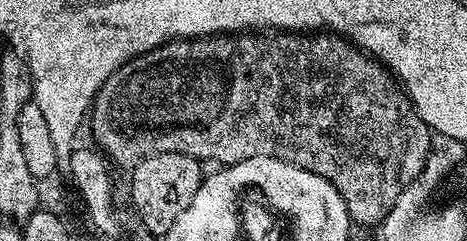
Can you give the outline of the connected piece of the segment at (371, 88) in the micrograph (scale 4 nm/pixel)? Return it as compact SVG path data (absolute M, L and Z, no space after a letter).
M253 30L239 34L217 34L214 36L197 36L169 40L167 44L159 44L141 56L127 60L97 92L90 109L90 124L92 120L92 136L97 140L99 151L113 165L121 164L125 170L131 169L142 158L150 158L153 154L186 154L190 158L214 158L224 166L246 162L250 158L278 158L282 162L290 162L302 170L310 170L310 174L318 174L318 178L326 178L338 194L342 194L342 202L346 202L346 210L350 214L353 225L379 225L402 194L406 185L414 182L416 175L423 170L429 153L433 151L432 139L434 133L422 122L416 112L412 99L395 76L380 63L379 60L361 52L351 40L329 34L320 30L315 34L302 32L282 32L279 30Z

